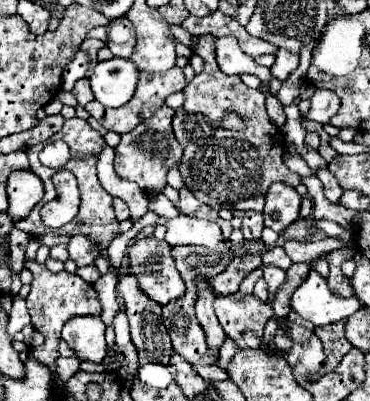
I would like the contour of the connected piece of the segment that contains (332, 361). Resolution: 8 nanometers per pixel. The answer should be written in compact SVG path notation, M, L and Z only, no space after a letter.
M345 321L339 323L331 323L331 325L323 325L323 327L315 327L315 335L321 339L323 343L323 351L325 351L325 365L323 369L319 369L317 373L309 375L311 381L321 379L323 375L331 373L343 359L343 355L353 347L347 339L345 339Z

